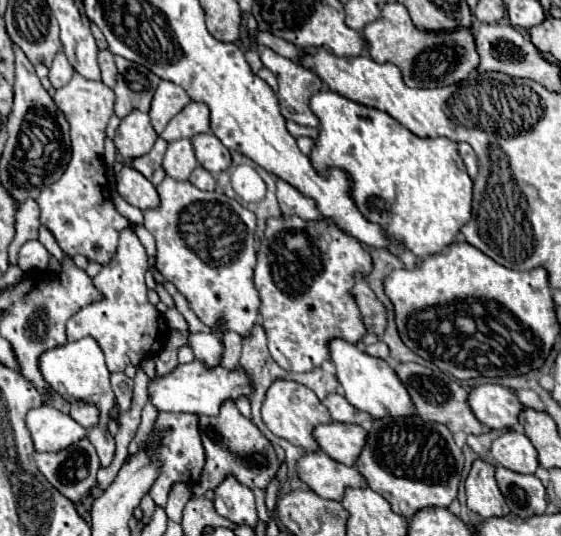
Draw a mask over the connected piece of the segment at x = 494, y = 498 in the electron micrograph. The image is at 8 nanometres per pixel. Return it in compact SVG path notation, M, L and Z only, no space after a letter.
M474 461L466 477L466 505L480 517L504 517L510 513L494 479L494 465Z

